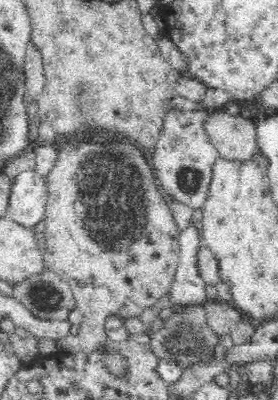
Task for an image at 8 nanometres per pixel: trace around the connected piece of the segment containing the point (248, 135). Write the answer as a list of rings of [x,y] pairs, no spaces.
[[[224,107],[206,111],[202,128],[222,157],[245,159],[256,150],[256,126],[250,119],[228,114]]]

